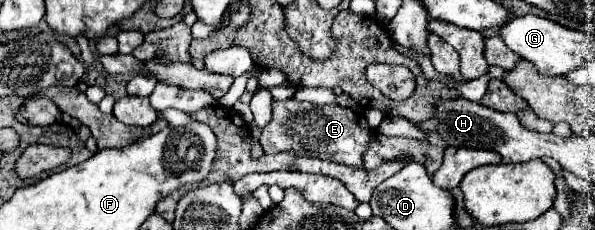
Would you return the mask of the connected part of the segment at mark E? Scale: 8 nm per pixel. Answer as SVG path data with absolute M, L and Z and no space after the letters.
M290 98L272 104L272 120L268 126L264 126L260 144L266 154L276 154L284 150L296 154L304 152L306 156L362 168L364 166L362 156L364 150L368 150L368 142L372 140L372 134L374 130L368 126L366 118L350 108L342 108L342 106L316 108L310 102L298 102Z

